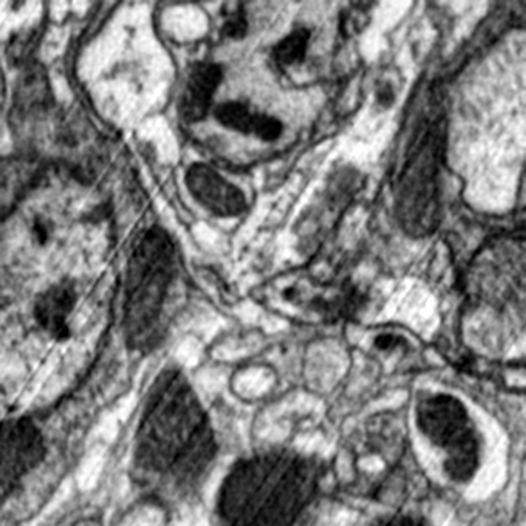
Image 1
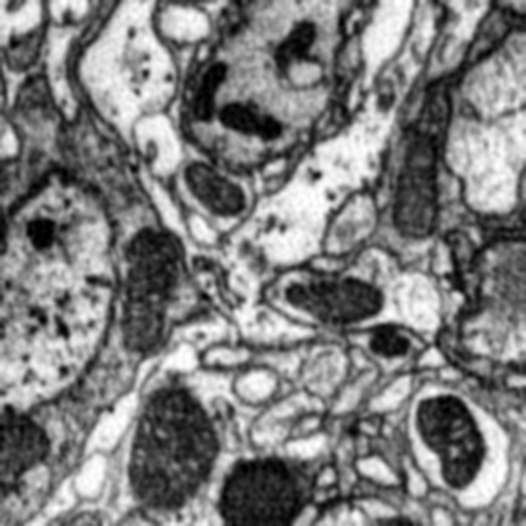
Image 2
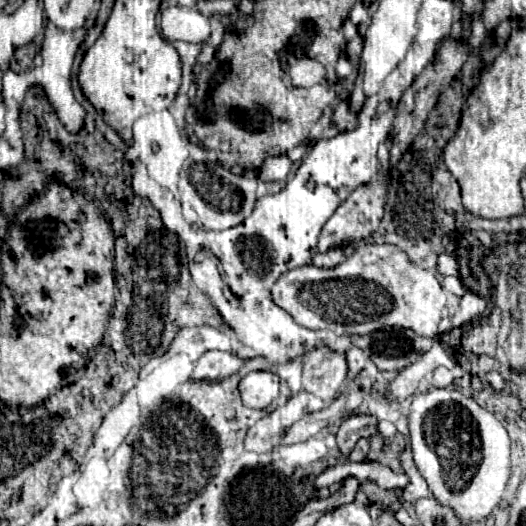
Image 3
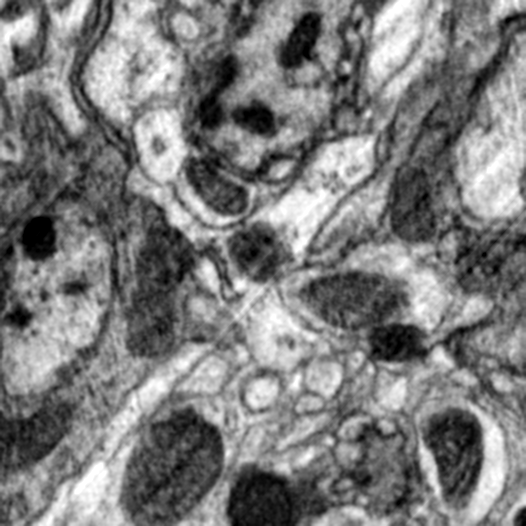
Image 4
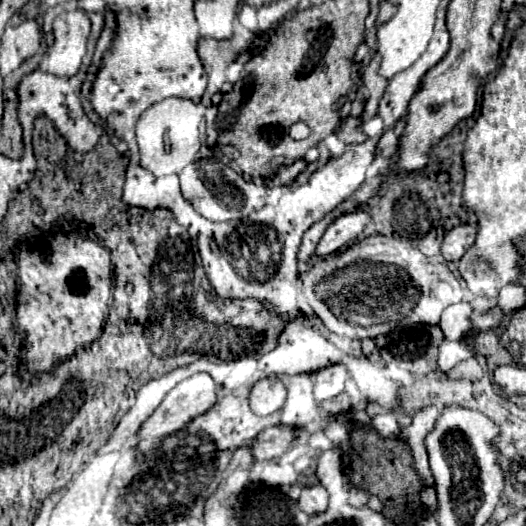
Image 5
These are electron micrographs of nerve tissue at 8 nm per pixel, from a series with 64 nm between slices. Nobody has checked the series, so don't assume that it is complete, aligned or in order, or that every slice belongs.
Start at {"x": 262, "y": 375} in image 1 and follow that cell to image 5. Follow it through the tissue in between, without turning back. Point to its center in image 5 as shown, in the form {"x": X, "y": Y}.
{"x": 268, "y": 397}

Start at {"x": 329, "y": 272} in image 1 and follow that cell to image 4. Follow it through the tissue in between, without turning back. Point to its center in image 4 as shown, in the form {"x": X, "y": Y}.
{"x": 334, "y": 251}

